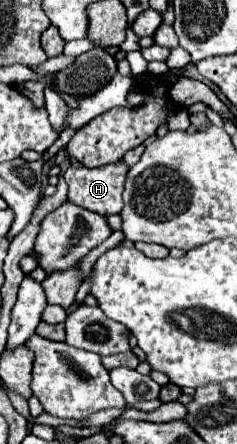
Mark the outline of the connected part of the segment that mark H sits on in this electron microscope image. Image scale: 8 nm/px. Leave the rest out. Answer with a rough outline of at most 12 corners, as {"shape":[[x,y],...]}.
{"shape":[[128,166],[64,172],[70,202],[120,214]]}

